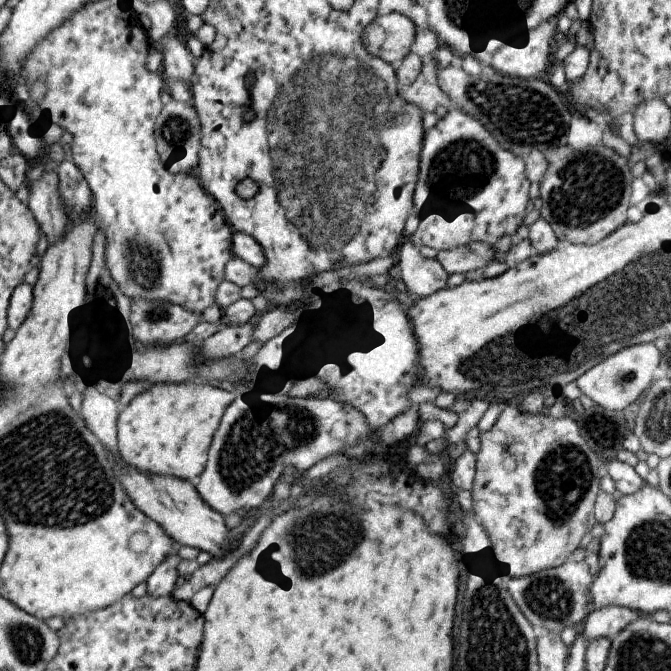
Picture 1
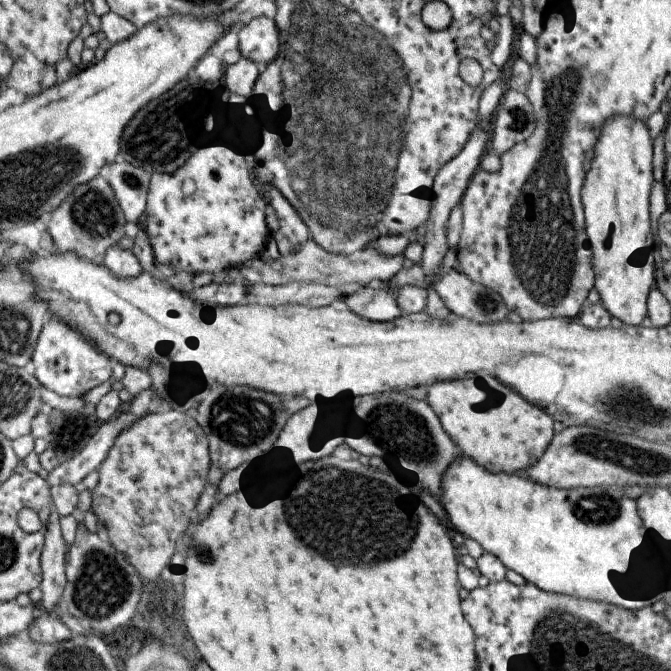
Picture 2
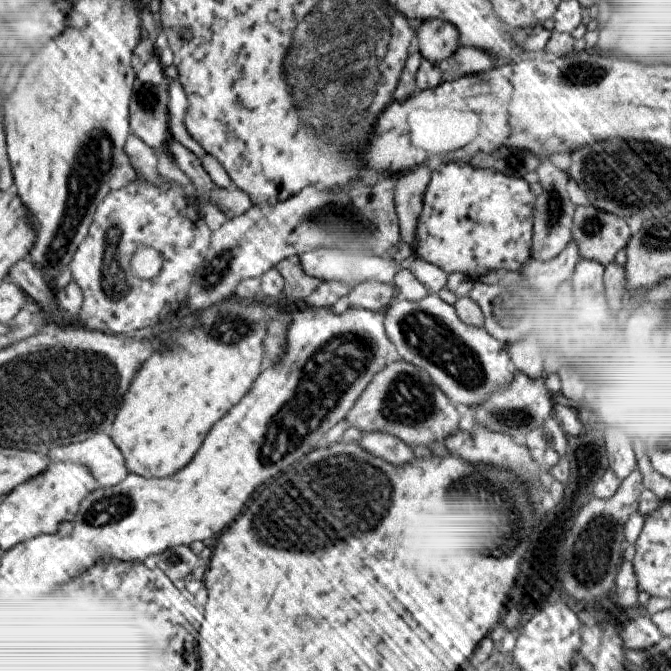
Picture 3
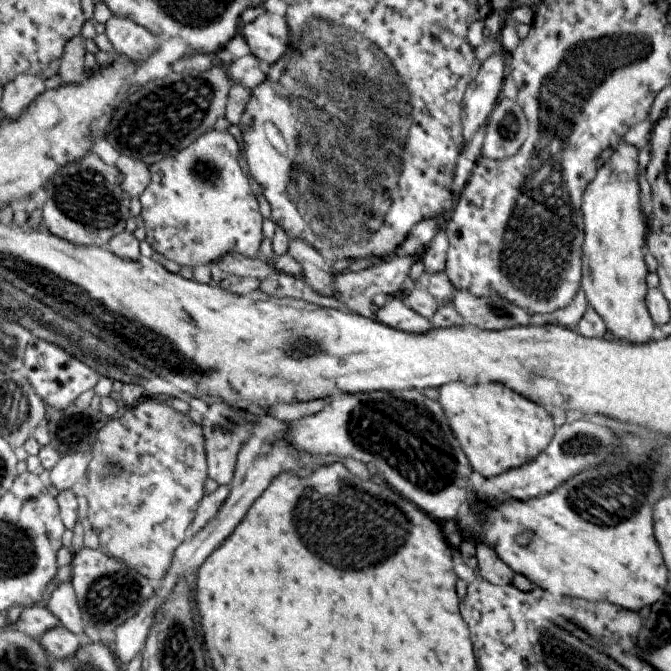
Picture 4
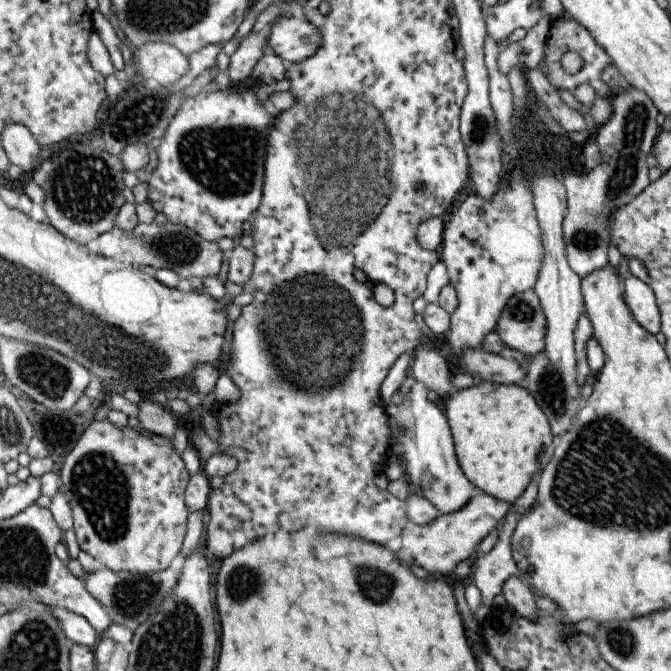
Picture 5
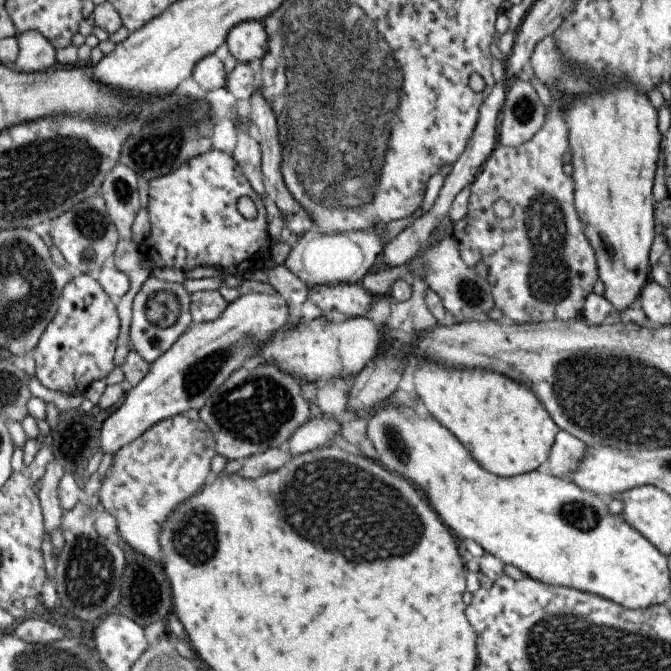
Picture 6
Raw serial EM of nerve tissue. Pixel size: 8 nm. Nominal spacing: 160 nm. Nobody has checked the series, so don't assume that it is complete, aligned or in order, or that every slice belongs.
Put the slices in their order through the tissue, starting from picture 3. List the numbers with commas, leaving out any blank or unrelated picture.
3, 6, 2, 4, 1, 5

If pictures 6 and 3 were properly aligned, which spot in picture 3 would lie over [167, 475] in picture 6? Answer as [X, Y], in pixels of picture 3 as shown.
[503, 475]

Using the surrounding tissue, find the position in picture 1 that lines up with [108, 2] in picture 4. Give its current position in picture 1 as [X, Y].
[562, 2]

